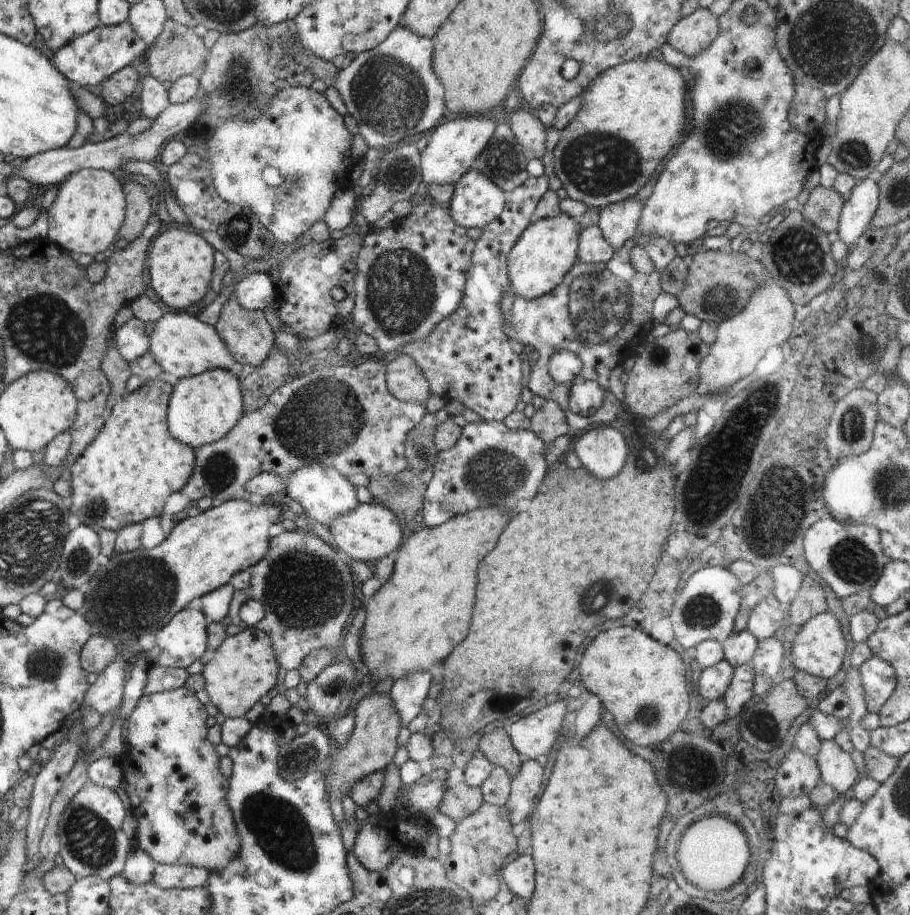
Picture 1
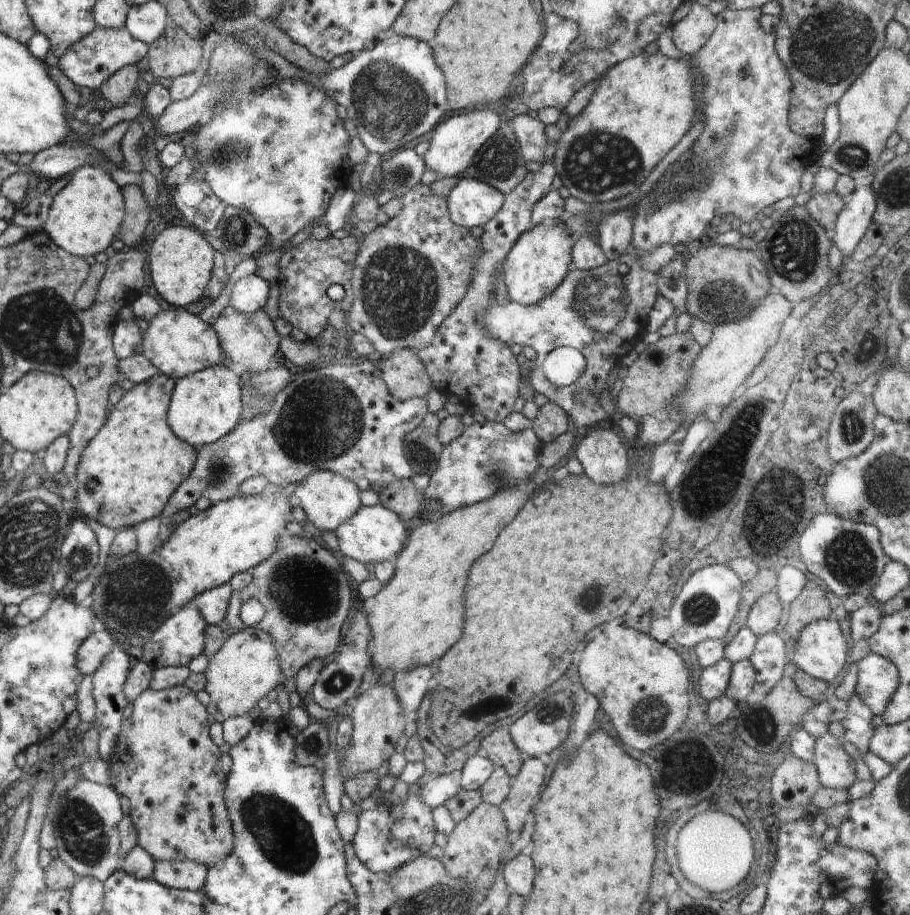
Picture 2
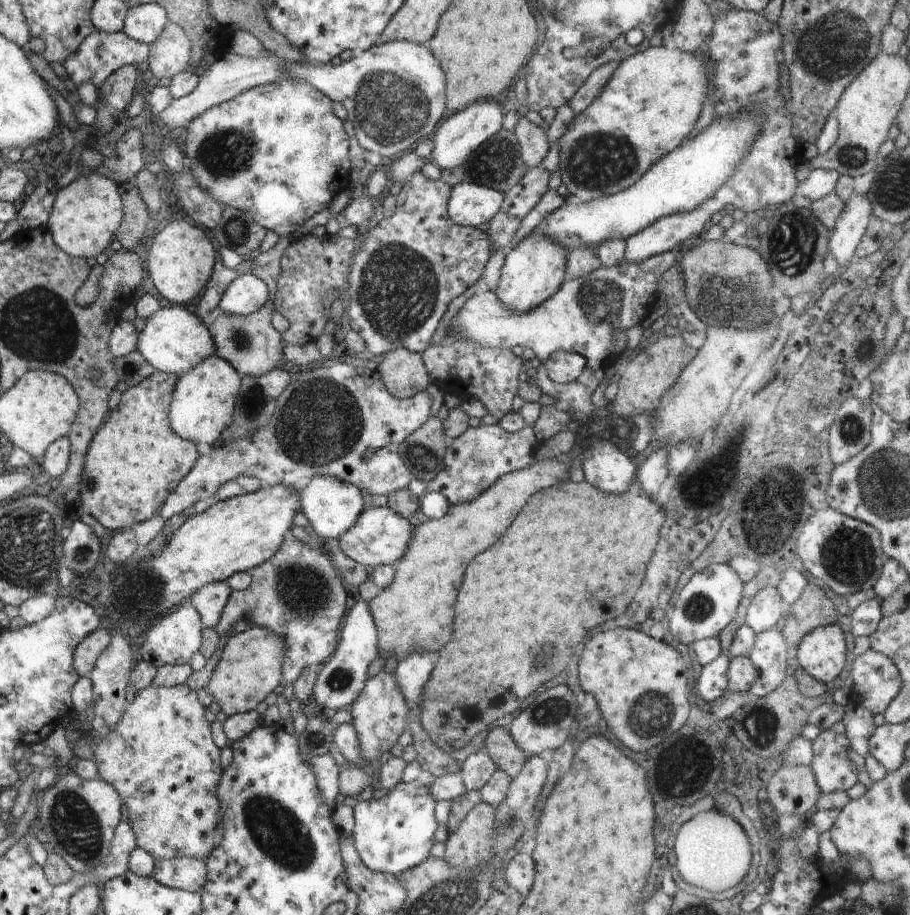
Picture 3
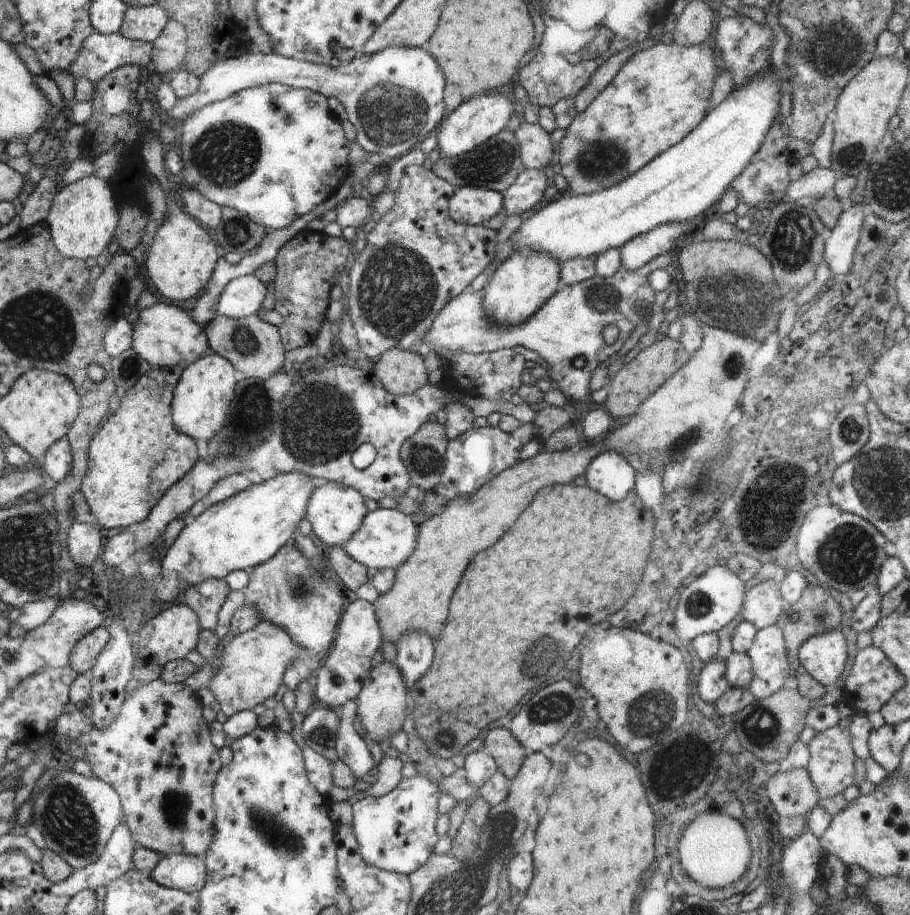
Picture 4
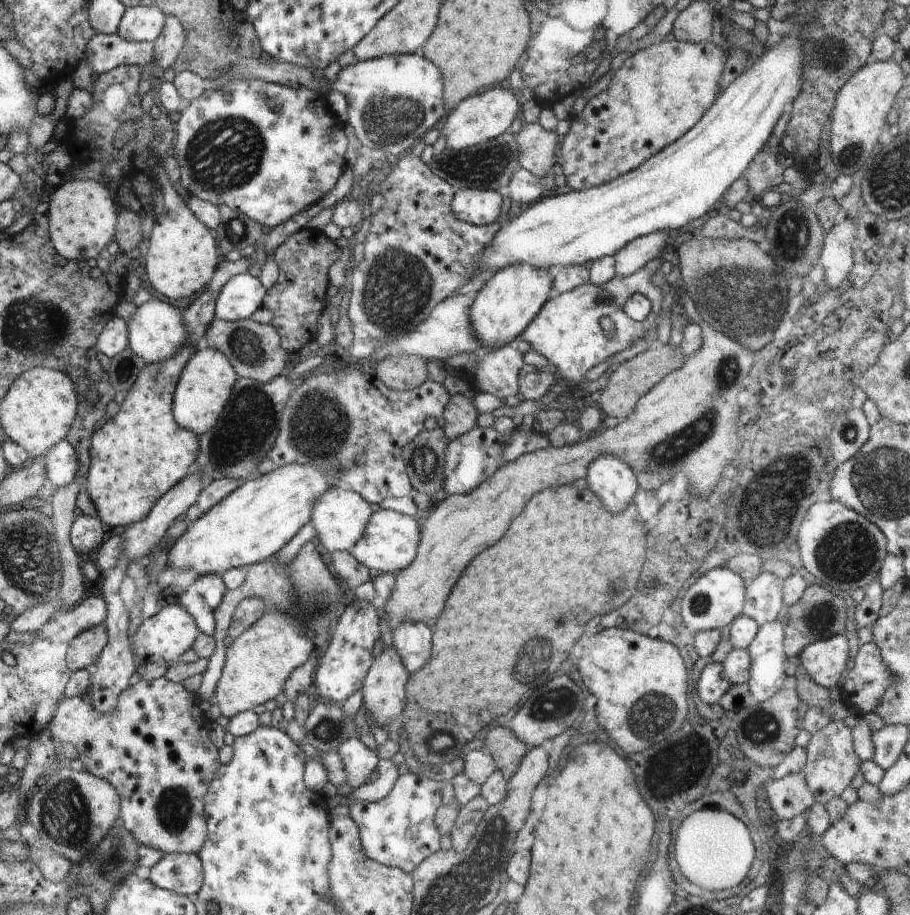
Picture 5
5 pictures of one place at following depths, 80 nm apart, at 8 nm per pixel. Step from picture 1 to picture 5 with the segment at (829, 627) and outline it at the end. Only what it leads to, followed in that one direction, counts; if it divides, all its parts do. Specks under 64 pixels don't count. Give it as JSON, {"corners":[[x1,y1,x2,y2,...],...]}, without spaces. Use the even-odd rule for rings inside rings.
{"corners":[[834,635,805,646,798,656,801,669,805,670,816,684,834,688,848,662,848,635]]}

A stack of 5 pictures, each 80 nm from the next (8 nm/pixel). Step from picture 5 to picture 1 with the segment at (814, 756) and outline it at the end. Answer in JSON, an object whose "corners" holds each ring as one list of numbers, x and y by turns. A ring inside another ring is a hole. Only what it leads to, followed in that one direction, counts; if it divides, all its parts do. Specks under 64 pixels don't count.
{"corners":[[834,739,823,740,814,757,821,772,821,782,830,784,840,796,847,796,860,779,850,753,844,751]]}

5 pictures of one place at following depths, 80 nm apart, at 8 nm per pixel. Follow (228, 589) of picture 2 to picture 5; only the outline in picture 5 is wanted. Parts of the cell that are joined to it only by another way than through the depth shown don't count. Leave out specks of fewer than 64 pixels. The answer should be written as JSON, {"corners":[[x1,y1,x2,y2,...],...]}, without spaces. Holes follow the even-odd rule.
{"corners":[[219,575,198,576,193,584,181,590,179,604,195,620,200,633,213,634,215,616,212,612,218,608,227,590]]}

